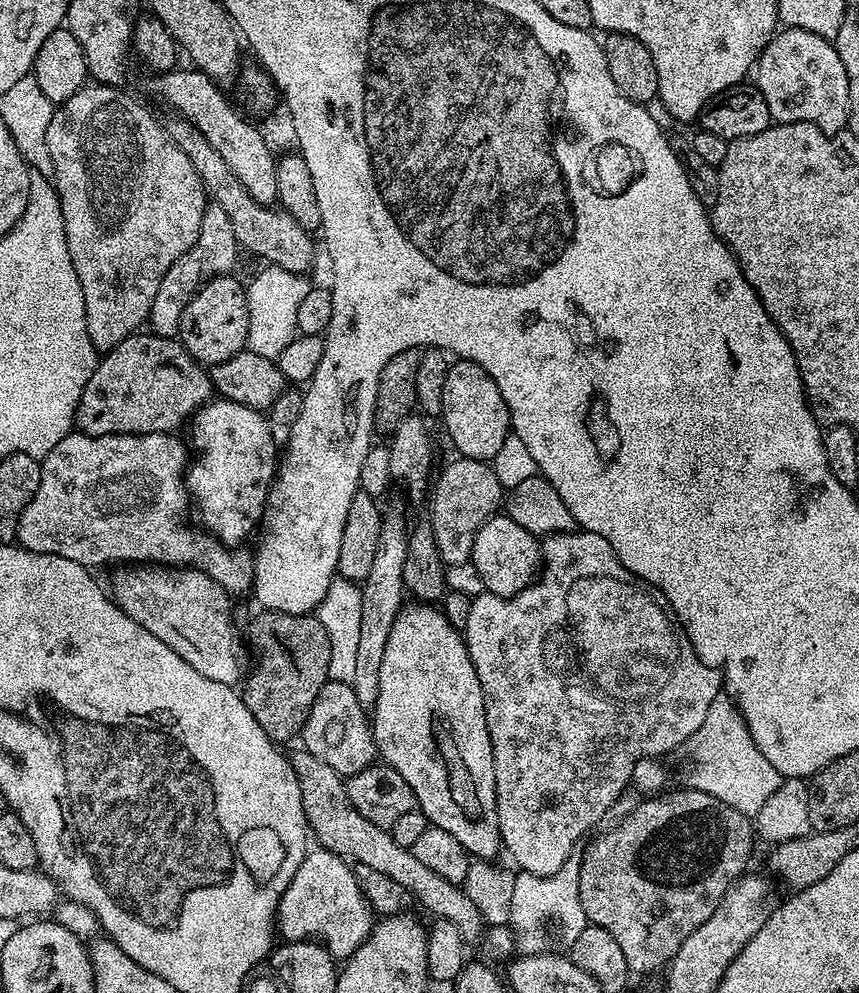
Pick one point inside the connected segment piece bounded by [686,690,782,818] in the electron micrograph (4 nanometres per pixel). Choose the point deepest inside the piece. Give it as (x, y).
(726, 762)

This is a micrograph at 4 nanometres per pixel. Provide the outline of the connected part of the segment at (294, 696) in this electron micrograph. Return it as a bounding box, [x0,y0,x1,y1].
[242,610,330,742]

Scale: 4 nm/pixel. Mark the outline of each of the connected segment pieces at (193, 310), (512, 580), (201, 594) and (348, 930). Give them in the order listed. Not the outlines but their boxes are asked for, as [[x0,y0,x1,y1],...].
[[178,275,248,366],[471,514,542,596],[110,566,245,686],[276,847,374,962]]

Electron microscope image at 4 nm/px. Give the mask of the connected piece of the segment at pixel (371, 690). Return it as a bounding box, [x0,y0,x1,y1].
[352,515,408,710]

